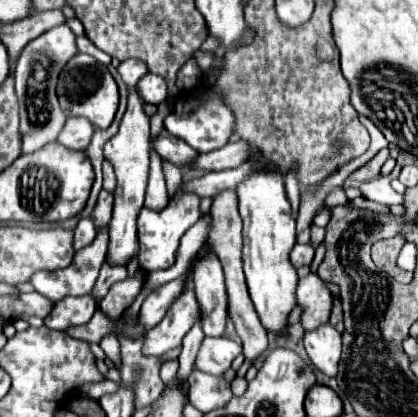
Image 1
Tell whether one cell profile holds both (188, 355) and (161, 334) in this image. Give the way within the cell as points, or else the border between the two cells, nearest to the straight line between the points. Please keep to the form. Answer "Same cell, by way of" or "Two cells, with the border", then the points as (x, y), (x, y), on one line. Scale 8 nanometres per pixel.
Two cells, with the border (182, 346), (183, 338), (186, 336), (186, 333), (189, 333), (191, 331), (194, 321), (200, 316)

